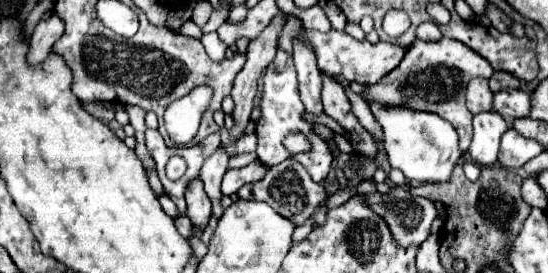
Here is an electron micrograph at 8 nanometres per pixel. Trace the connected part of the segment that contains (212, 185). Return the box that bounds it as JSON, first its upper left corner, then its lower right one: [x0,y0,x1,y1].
[199,146,229,218]

